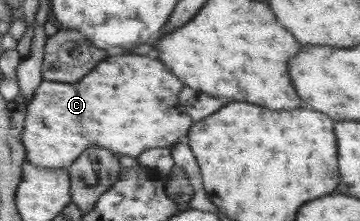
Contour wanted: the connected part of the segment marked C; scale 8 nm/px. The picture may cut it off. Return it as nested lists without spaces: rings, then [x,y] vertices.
[[[113,52],[78,83],[44,79],[37,88],[31,103],[27,106],[23,143],[27,148],[27,160],[41,167],[61,169],[71,167],[86,149],[94,144],[106,146],[119,156],[138,158],[154,148],[176,146],[187,140],[190,130],[196,124],[181,102],[184,80],[166,68],[164,62],[140,54]]]

